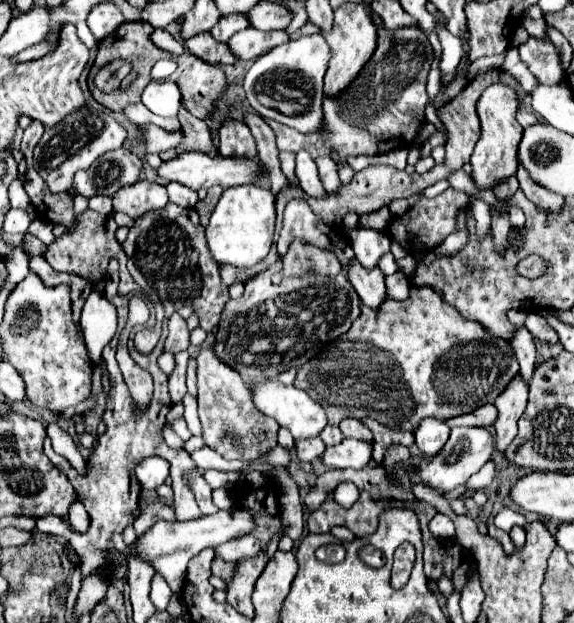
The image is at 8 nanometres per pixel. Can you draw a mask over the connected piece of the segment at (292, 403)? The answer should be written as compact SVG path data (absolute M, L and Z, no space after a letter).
M265 380L265 382L259 382L259 384L251 384L251 390L253 390L253 402L255 406L275 418L281 426L289 428L289 432L293 434L295 440L301 440L301 438L315 438L319 436L319 432L327 426L327 418L323 416L323 408L313 402L309 398L309 394L301 388L295 388L295 386L285 386L277 380Z

